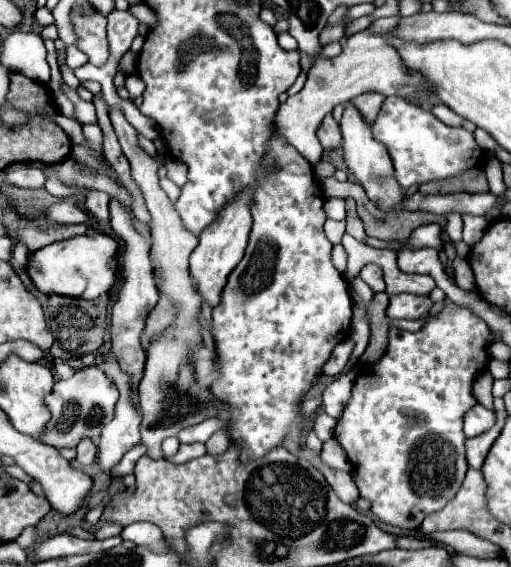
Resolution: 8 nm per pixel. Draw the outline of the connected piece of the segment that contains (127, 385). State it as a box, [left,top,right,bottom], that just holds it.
[97,353,141,473]

